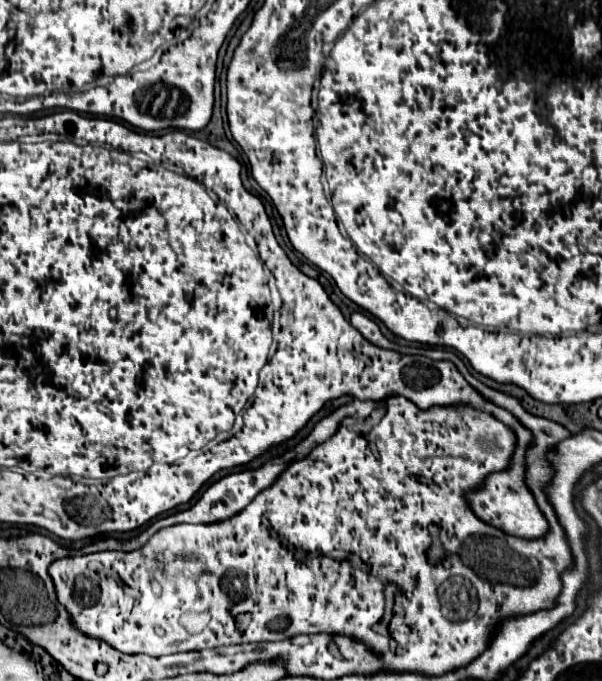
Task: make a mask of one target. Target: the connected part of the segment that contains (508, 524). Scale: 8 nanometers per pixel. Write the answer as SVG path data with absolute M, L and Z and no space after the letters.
M522 422L518 424L518 428L514 426L514 432L518 434L516 436L518 442L516 442L516 452L514 452L510 470L506 470L504 474L492 474L492 478L488 478L488 486L484 486L484 490L478 490L476 494L468 494L468 500L472 502L472 510L476 510L476 514L480 514L484 522L512 536L536 540L536 538L544 538L550 532L550 524L546 516L540 512L536 498L526 484L526 452L532 448L530 444L534 438L532 438L532 432Z

